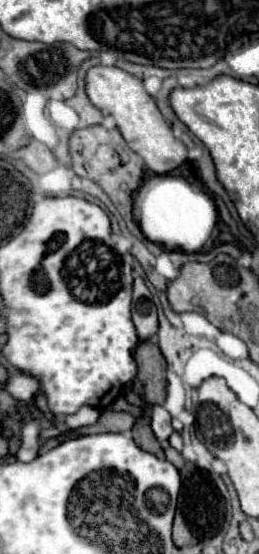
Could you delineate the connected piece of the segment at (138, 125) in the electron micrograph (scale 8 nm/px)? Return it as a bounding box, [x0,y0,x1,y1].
[85,66,187,174]

